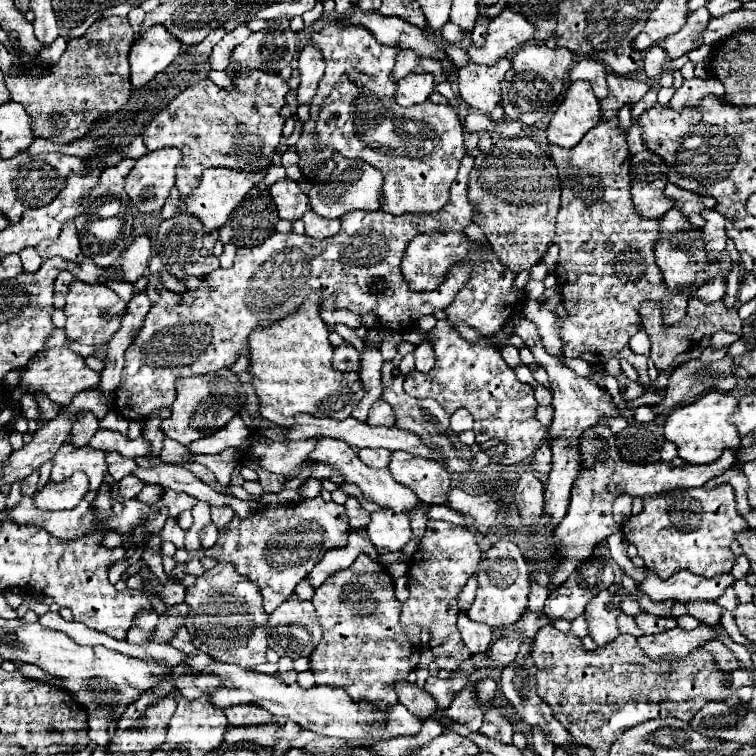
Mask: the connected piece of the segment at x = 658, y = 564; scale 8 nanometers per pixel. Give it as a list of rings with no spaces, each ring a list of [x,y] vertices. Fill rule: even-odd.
[[[719,485],[713,489],[679,489],[663,491],[663,495],[643,497],[643,511],[629,517],[623,523],[623,533],[639,551],[645,567],[655,571],[661,579],[669,579],[675,571],[687,569],[701,577],[715,577],[719,573],[729,573],[733,567],[733,553],[729,549],[731,541],[739,531],[747,531],[747,521],[735,509],[735,495],[729,485]]]

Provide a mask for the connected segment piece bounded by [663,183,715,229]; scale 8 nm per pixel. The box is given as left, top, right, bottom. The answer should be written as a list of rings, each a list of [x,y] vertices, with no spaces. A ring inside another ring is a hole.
[[[671,183],[665,187],[663,193],[673,201],[673,205],[683,213],[683,217],[685,217],[695,229],[701,229],[701,227],[703,227],[701,211],[715,207],[715,199],[713,199],[713,197],[701,197],[701,195],[697,195],[697,193],[691,193],[691,191],[673,187]]]

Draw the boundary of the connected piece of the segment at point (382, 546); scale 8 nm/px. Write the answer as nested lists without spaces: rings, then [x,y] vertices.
[[[387,509],[371,513],[371,521],[365,531],[379,553],[399,551],[411,539],[409,517],[405,513],[395,513]]]

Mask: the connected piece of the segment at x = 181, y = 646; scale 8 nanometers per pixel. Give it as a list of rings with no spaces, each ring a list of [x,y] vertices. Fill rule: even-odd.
[[[179,627],[179,633],[175,633],[175,637],[169,641],[169,645],[173,645],[175,649],[183,651],[183,653],[197,653],[195,645],[191,643],[189,633],[185,631],[185,627]]]

